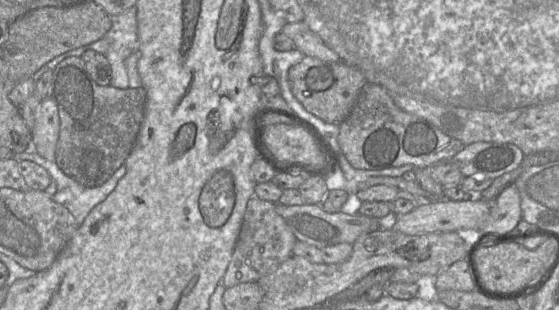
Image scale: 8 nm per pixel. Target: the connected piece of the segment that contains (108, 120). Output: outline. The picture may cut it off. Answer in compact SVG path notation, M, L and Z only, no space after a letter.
M81 57L62 60L52 74L52 99L58 107L60 120L59 138L55 151L55 162L67 176L88 188L103 185L130 155L145 114L147 94L143 87L119 89L98 85L89 75Z

